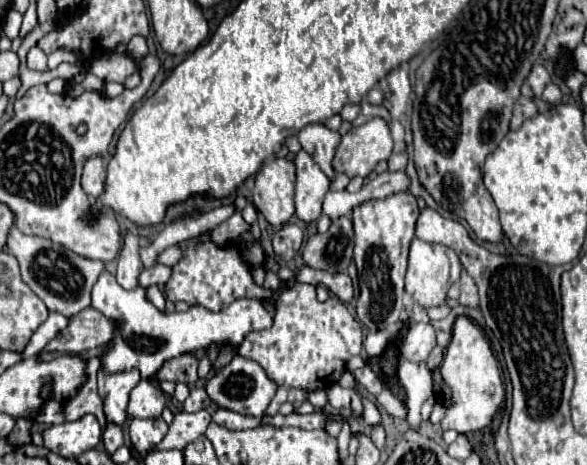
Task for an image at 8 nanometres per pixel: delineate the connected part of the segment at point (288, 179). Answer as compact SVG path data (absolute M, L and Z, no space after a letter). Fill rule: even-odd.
M269 158L255 176L253 204L271 226L285 224L295 214L295 164L287 158Z

